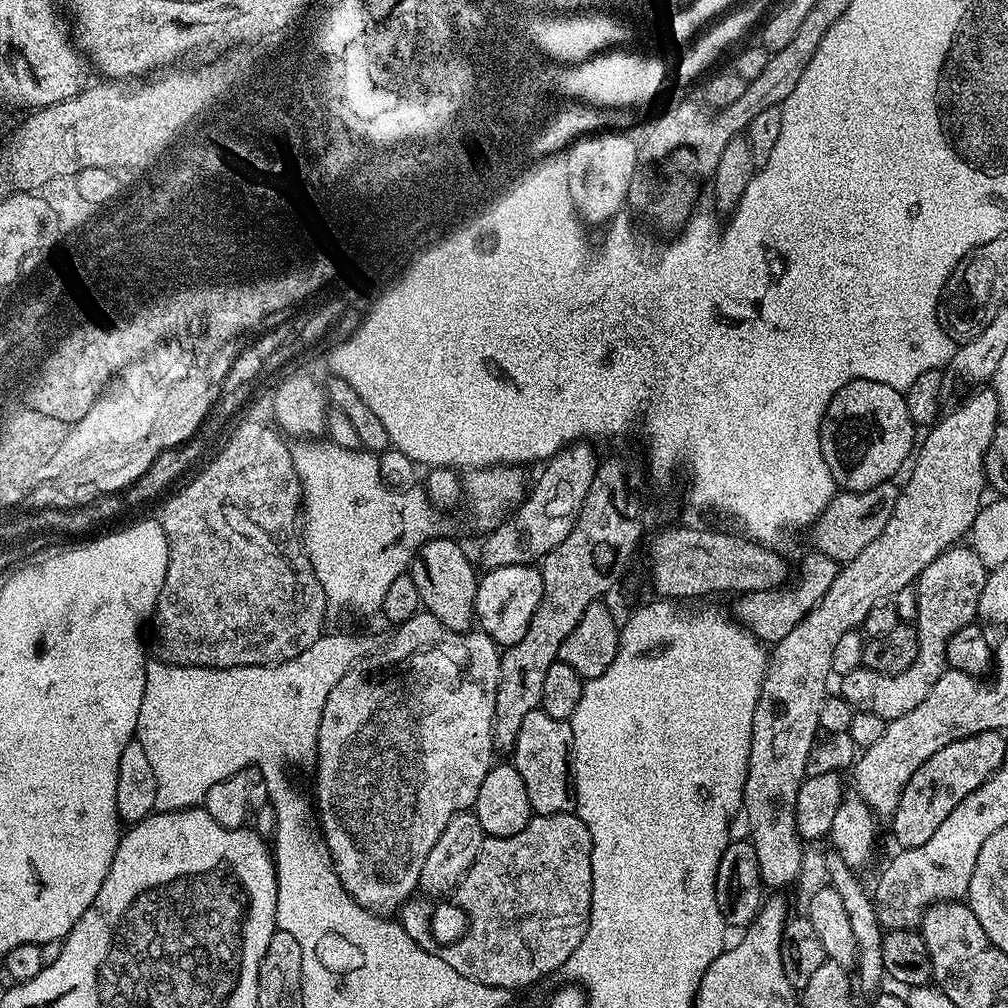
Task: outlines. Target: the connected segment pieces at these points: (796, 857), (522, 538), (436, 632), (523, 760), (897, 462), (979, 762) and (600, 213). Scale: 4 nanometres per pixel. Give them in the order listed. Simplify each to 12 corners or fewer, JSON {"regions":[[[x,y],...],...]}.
{"regions":[[[972,390],[892,517],[771,649],[742,805],[765,889],[804,868],[796,799],[834,646],[971,533],[1001,423]],[[569,444],[480,548],[481,569],[535,565],[586,502],[598,459]],[[423,610],[330,692],[314,808],[399,913],[492,769],[501,649]],[[526,714],[514,763],[537,816],[571,812],[572,725]],[[851,380],[820,423],[837,489],[868,491],[909,463],[904,393]],[[979,732],[930,754],[890,818],[922,846],[1000,768],[1005,737]],[[591,134],[563,153],[572,206],[585,225],[625,207],[638,144]]]}

